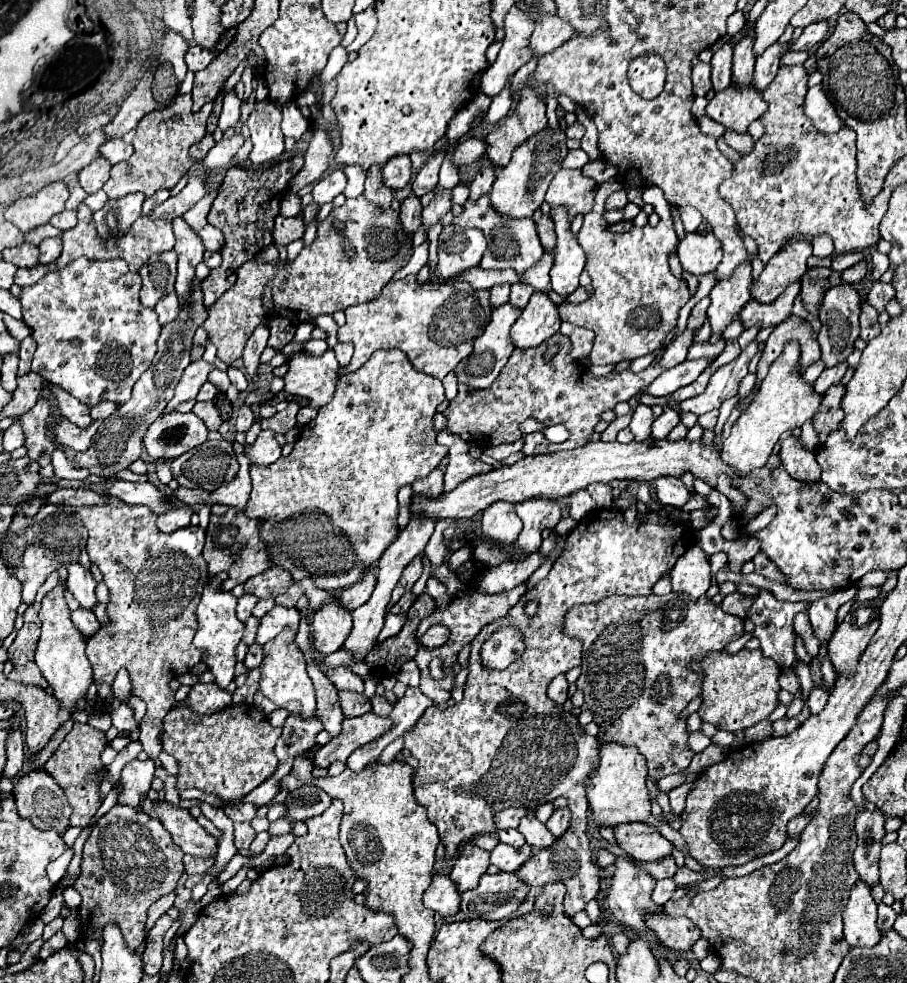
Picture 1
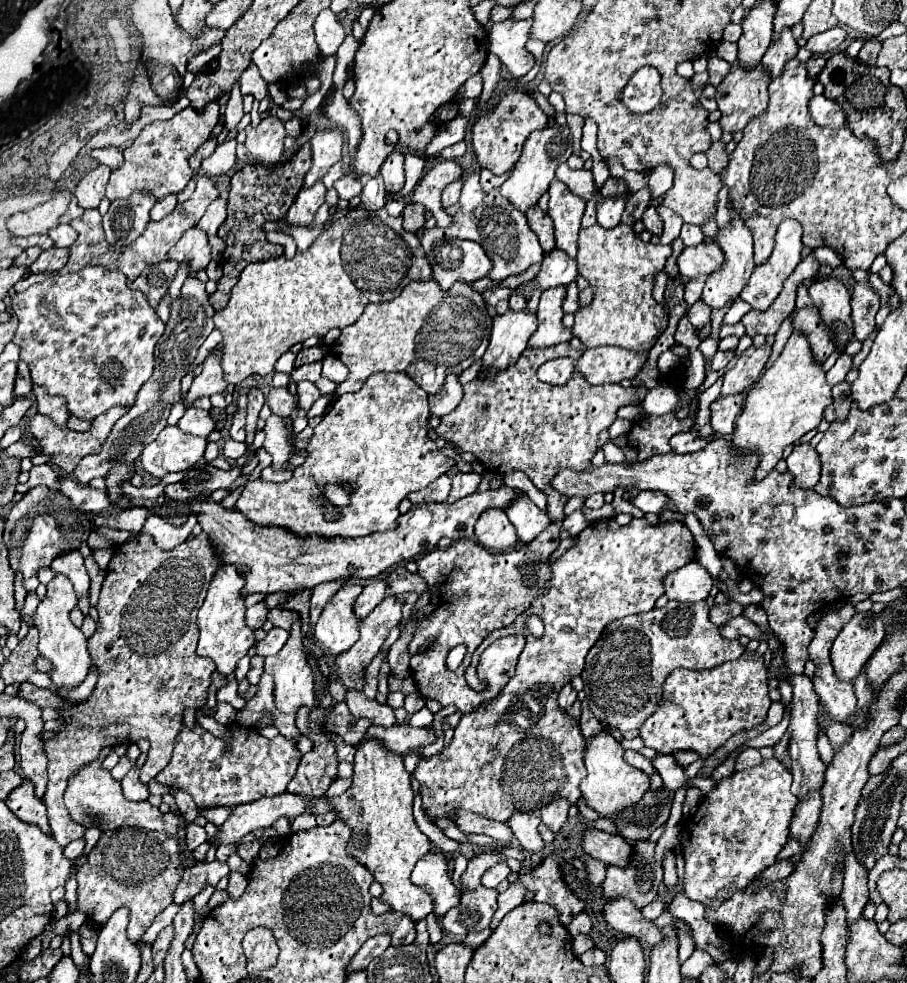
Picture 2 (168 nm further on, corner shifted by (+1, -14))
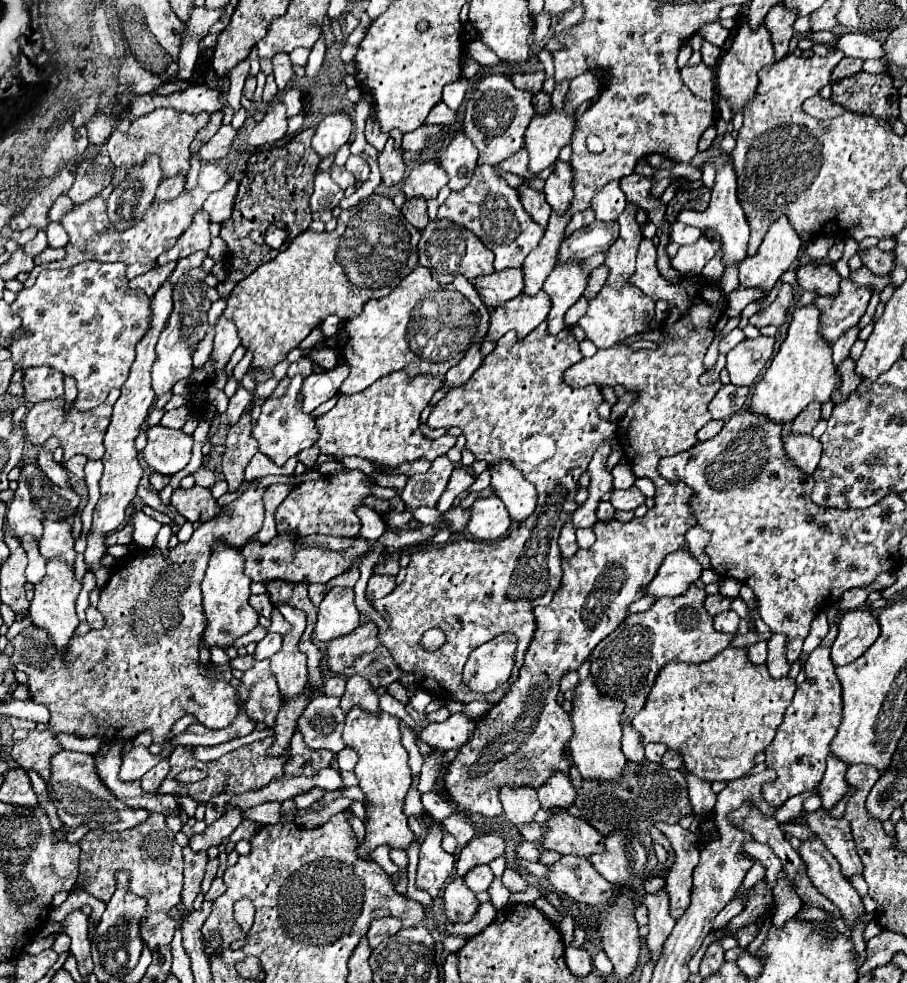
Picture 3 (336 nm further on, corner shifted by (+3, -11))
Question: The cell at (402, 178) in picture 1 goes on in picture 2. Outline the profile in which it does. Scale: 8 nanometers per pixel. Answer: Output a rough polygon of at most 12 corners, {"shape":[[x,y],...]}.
{"shape":[[391,154],[381,166],[389,194],[405,184],[403,154]]}

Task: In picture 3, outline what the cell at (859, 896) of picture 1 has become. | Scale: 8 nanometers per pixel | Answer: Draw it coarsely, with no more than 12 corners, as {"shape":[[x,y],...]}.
{"shape":[[823,809],[801,811],[793,821],[821,837],[845,877],[863,873],[847,819]]}

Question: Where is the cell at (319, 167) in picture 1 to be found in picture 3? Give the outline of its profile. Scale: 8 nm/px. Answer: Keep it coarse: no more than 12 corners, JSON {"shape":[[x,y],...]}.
{"shape":[[343,113],[319,121],[311,145],[325,159],[349,141],[353,121]]}

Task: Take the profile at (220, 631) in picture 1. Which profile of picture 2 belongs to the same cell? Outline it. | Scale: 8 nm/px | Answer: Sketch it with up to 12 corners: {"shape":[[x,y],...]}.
{"shape":[[221,566],[197,614],[197,654],[229,676],[255,644],[245,580]]}

